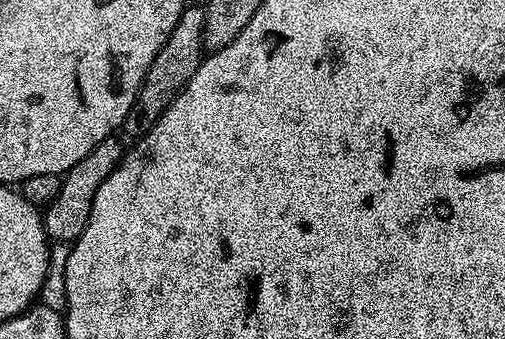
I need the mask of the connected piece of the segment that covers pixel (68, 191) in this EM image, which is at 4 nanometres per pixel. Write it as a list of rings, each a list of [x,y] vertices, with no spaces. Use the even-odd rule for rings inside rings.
[[[112,137],[101,141],[90,153],[81,157],[81,161],[77,161],[77,165],[73,165],[68,171],[63,172],[61,189],[57,189],[57,197],[53,197],[53,201],[46,204],[45,210],[42,212],[43,228],[47,231],[48,240],[70,245],[75,242],[77,237],[81,237],[81,233],[89,221],[89,213],[93,209],[93,197],[97,193],[101,181],[105,181],[105,177],[109,177],[109,173],[113,173],[115,166],[123,162],[125,147],[122,147],[117,140],[118,138]]]

